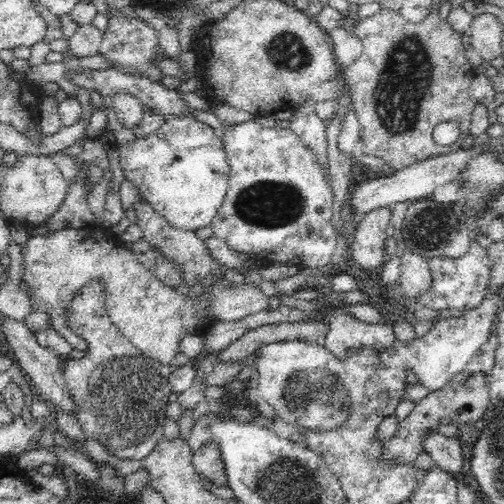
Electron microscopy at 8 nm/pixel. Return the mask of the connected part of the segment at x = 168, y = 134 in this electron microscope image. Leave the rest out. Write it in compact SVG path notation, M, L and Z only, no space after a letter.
M164 116L164 123L155 132L132 142L119 145L119 171L121 180L126 179L136 186L137 202L147 202L161 214L168 225L184 231L195 232L197 228L210 227L214 216L222 206L226 190L230 188L228 174L230 165L222 149L222 141L214 133L214 128L190 116Z

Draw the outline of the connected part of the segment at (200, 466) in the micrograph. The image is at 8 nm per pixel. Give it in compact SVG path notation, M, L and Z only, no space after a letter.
M208 441L198 450L193 451L191 463L200 476L208 478L215 486L227 486L224 461L218 443Z

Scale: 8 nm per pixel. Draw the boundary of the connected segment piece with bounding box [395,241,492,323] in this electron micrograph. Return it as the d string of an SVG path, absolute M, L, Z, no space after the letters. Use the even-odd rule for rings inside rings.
M472 242L469 250L460 258L435 257L427 260L431 271L431 288L420 299L410 301L408 307L395 311L408 322L414 322L414 312L418 304L435 311L446 309L460 311L474 310L483 302L488 294L490 282L490 258L488 250L485 250L478 242Z

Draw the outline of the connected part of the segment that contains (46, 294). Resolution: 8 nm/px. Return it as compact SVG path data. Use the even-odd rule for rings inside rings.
M92 226L32 236L22 245L22 255L25 265L22 281L34 289L34 296L29 297L33 311L48 313L52 328L78 350L86 351L87 343L70 331L64 318L79 291L96 279L105 287L105 308L114 326L140 353L161 366L169 365L179 352L181 338L185 334L201 335L214 321L240 320L268 310L270 305L270 297L259 288L235 282L214 284L200 296L176 292L175 288L164 285L152 271L144 268L131 249L108 240L104 230L96 230ZM197 297L202 300L206 297L209 301L197 302Z

